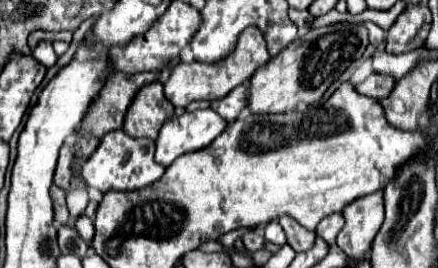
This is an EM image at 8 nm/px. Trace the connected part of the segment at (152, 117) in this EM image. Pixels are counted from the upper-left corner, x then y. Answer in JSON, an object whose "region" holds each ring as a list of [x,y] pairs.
{"region":[[[155,80],[135,94],[131,108],[127,108],[123,130],[129,136],[155,140],[159,134],[159,126],[167,118],[173,118],[173,110],[173,104],[163,94],[163,84]]]}

